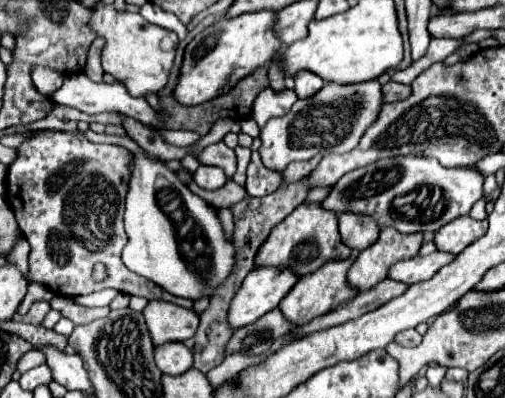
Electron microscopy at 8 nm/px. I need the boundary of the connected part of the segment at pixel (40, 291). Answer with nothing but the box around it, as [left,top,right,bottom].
[19,282,53,314]

